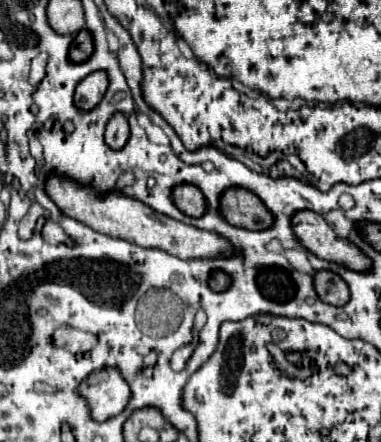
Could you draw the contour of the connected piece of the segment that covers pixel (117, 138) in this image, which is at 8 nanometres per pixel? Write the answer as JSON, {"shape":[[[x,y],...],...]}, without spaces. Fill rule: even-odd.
{"shape":[[[114,114],[112,120],[108,122],[106,126],[106,144],[112,148],[112,150],[120,150],[124,148],[124,144],[128,142],[128,136],[130,136],[130,128],[128,128],[128,120],[124,118],[124,114]]]}

